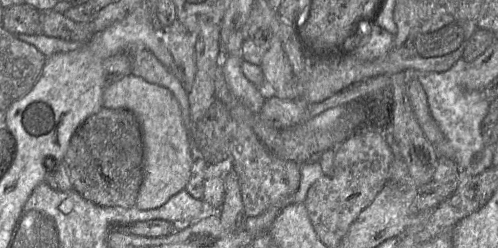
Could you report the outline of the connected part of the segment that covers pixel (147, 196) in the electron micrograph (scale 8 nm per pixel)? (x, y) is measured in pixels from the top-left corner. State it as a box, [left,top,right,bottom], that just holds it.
[103,74,193,210]

